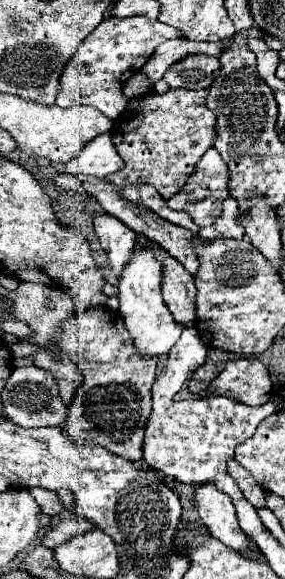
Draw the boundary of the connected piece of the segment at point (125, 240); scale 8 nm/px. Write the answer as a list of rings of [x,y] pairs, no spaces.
[[[98,213],[94,217],[94,231],[100,237],[100,243],[108,253],[112,271],[116,275],[120,275],[126,261],[134,253],[134,245],[136,245],[138,235],[128,225],[124,225],[120,219],[116,219],[108,213]]]

